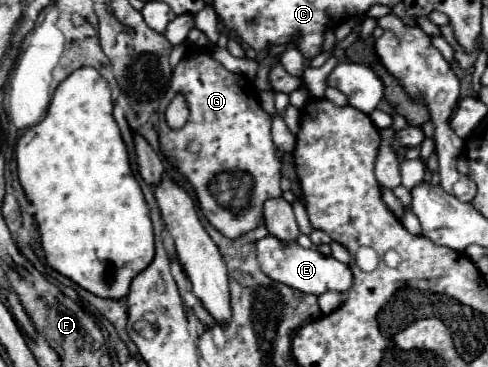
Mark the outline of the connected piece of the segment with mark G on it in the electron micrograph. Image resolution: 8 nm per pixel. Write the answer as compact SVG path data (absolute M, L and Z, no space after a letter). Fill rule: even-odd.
M203 51L185 55L173 69L171 85L159 107L159 143L163 155L171 159L195 187L199 205L209 223L229 239L237 239L259 227L259 221L263 223L263 203L271 197L281 197L281 163L271 139L271 117L263 111L253 87L241 75L229 73ZM175 93L185 95L191 111L185 127L177 131L165 123L163 115Z

